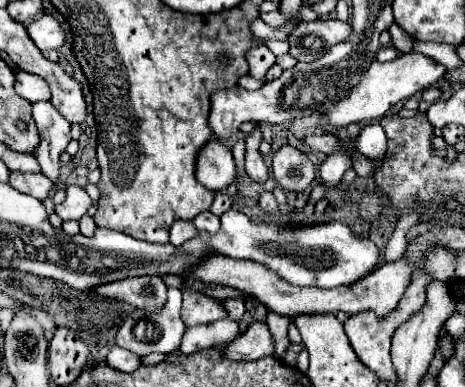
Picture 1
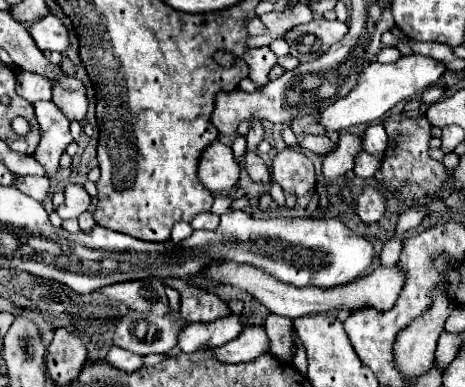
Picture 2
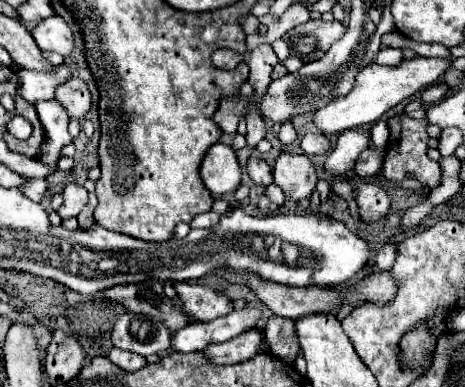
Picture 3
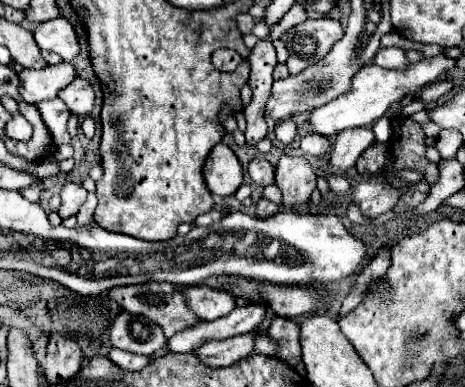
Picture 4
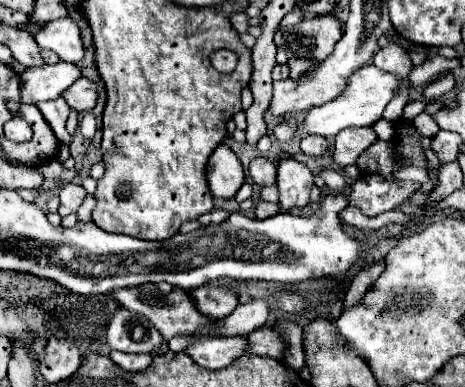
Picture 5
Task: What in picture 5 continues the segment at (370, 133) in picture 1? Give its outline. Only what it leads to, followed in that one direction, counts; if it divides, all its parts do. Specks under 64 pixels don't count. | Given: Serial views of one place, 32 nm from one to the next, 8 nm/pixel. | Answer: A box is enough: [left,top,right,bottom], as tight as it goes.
[374,118,394,140]

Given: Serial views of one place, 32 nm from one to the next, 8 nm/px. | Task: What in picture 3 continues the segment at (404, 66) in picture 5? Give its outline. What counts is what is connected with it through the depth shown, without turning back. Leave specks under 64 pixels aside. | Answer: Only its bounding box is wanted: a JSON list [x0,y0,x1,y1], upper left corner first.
[376,48,402,66]

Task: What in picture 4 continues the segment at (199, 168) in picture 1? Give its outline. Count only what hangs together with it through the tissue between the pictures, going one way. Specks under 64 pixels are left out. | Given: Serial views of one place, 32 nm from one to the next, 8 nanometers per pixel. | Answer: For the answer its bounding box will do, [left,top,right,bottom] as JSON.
[202,142,242,196]

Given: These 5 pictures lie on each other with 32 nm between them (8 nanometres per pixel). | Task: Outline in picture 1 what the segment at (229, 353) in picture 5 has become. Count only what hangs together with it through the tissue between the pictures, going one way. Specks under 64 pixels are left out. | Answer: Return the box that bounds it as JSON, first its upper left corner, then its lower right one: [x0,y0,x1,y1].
[224,322,274,360]

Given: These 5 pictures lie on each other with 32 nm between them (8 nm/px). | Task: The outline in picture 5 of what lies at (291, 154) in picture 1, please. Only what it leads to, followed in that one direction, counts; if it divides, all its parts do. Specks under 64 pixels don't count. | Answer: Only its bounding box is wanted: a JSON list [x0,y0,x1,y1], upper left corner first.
[276,158,314,212]

